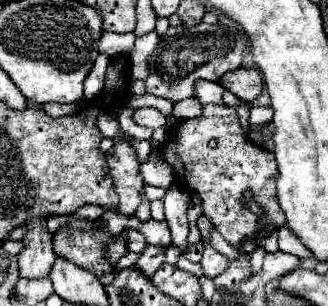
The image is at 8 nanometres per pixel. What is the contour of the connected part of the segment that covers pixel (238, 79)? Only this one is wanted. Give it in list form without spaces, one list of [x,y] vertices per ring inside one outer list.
[[[237,68],[229,74],[223,74],[217,80],[221,86],[231,90],[239,100],[243,102],[253,102],[255,98],[261,96],[263,90],[263,80],[261,74],[255,68]]]

